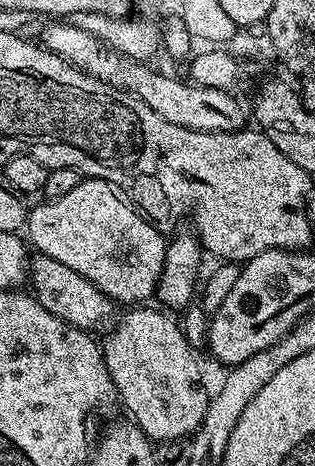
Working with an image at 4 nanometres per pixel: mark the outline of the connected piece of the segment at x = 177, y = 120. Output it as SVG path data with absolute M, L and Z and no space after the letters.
M50 22L47 24L50 25L43 30L42 37L40 37L41 43L46 49L55 52L56 55L64 58L70 64L75 64L79 70L87 72L92 78L140 98L145 104L152 106L152 110L156 110L156 114L160 114L160 118L168 118L168 122L172 122L176 126L184 126L197 132L241 132L247 127L246 116L242 113L242 104L233 96L235 94L233 91L225 88L200 88L193 82L185 84L184 81L177 80L174 76L165 76L164 73L149 68L151 66L149 63L131 60L130 57L122 55L121 52L107 48L92 34L77 28L73 22Z

